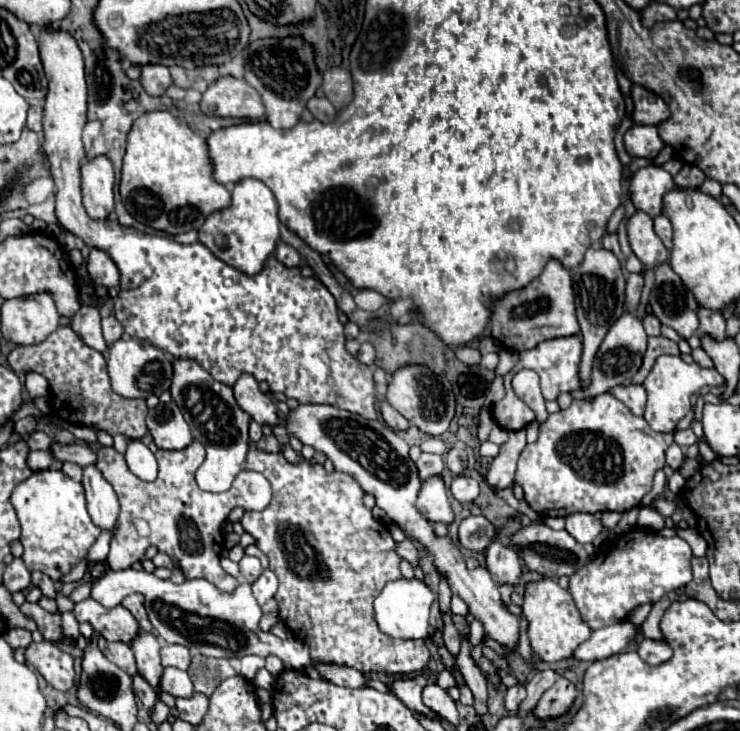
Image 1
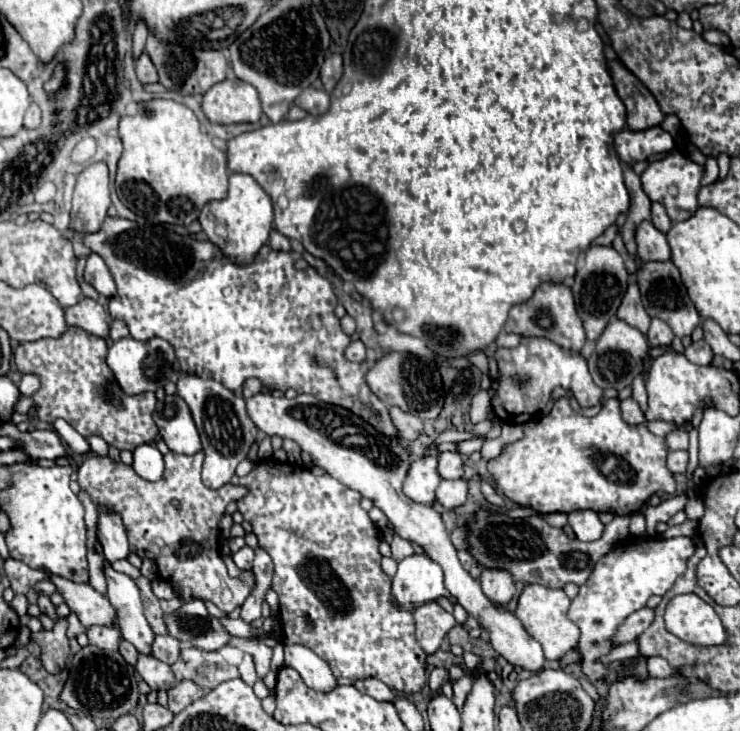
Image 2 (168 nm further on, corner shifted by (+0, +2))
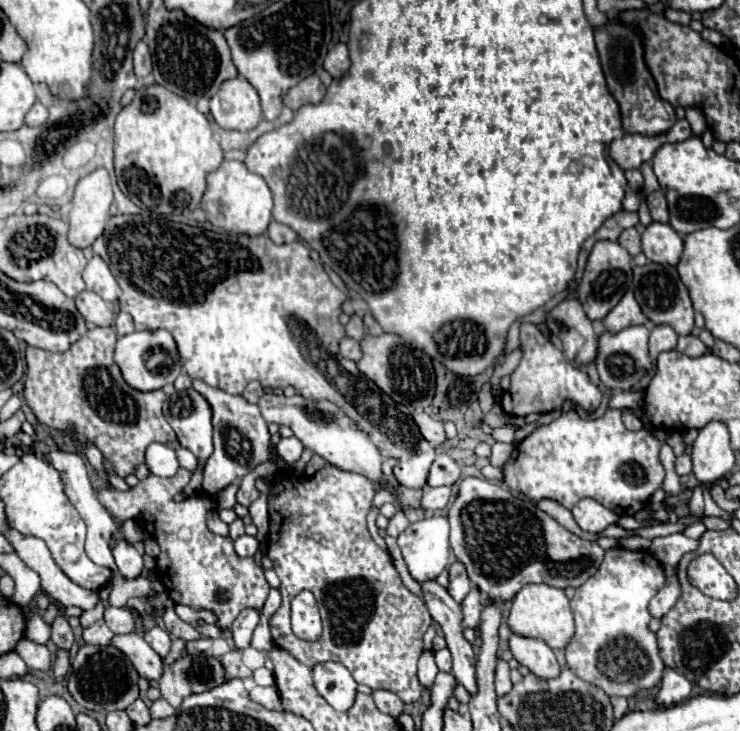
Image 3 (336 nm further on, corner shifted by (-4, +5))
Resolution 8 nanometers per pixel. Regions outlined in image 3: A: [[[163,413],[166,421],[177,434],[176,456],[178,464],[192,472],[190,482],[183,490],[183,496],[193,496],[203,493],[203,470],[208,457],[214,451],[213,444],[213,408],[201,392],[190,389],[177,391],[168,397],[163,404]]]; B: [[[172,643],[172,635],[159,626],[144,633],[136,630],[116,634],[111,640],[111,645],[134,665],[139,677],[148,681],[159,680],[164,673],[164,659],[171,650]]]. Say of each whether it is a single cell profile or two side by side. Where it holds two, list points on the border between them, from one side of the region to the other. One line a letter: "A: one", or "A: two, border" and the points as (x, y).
A: two, border (178, 445), (180, 444), (185, 447), (197, 459), (198, 463), (193, 472)
B: two, border (142, 633), (145, 642), (163, 660)

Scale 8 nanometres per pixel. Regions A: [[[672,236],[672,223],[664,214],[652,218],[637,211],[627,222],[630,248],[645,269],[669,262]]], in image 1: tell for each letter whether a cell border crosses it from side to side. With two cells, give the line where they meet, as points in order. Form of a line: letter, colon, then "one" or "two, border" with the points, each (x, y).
A: two, border (653, 218), (653, 231), (669, 249)

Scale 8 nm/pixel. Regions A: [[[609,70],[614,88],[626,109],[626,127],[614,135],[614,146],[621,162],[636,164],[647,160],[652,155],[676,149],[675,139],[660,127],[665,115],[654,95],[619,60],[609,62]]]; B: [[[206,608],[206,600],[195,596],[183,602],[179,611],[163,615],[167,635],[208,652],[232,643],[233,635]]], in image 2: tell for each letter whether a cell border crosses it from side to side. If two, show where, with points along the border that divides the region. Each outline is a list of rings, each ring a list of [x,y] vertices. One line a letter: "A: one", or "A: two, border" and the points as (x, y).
A: two, border (659, 126), (650, 126), (639, 130), (626, 127)
B: one

